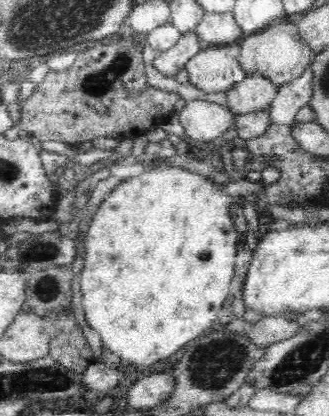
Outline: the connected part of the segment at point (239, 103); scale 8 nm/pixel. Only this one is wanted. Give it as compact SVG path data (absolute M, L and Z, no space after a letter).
M252 73L237 85L227 89L229 110L235 114L269 109L277 94L278 86L260 73Z

